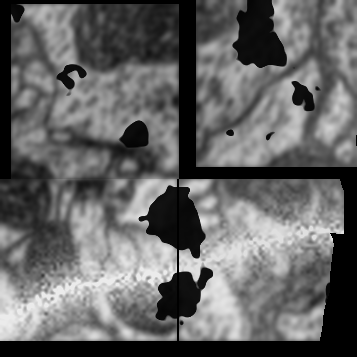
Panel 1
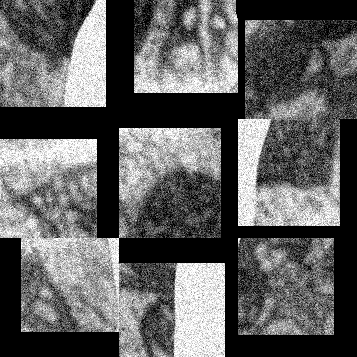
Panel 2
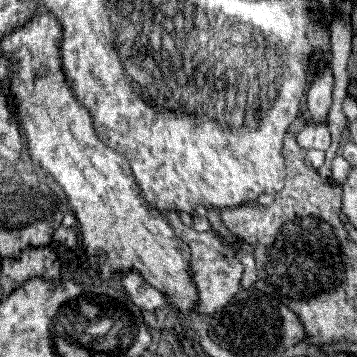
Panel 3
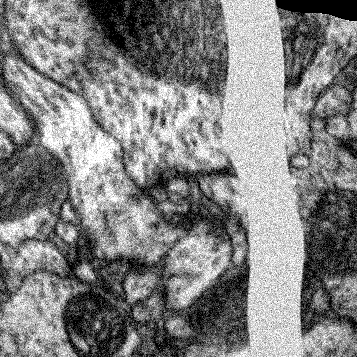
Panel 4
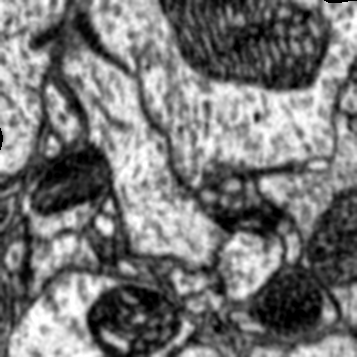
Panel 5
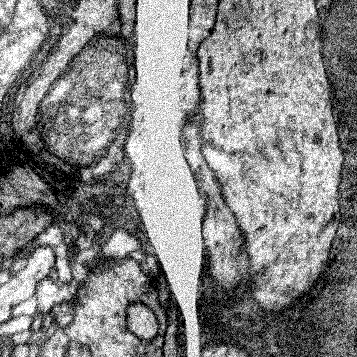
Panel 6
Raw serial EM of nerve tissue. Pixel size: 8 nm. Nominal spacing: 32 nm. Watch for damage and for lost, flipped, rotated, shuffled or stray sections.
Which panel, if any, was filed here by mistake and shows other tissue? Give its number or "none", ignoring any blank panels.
6

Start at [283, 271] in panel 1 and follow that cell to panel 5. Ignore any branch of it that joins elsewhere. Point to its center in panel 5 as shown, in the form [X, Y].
[16, 256]

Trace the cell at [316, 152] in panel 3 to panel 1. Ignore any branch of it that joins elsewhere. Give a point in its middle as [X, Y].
[27, 98]

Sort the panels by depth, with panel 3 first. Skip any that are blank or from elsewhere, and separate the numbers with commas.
3, 2, 5, 4, 1

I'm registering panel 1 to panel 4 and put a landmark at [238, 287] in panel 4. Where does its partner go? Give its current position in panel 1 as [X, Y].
[52, 242]

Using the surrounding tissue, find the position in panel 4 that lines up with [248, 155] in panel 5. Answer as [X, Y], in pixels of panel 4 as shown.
[187, 159]

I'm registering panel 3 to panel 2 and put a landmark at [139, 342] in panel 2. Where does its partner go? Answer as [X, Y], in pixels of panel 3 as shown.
[44, 340]

